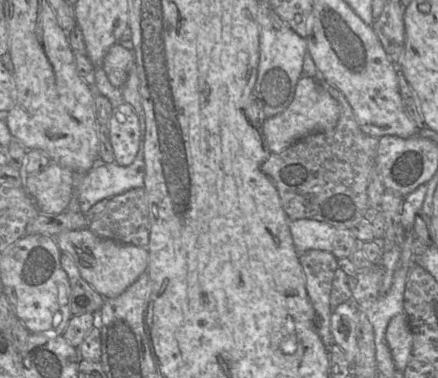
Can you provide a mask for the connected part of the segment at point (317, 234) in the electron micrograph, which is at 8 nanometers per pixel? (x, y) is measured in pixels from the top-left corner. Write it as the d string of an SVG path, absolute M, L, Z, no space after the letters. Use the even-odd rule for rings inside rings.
M297 219L289 223L296 251L301 254L307 250L333 251L335 228L321 221Z

